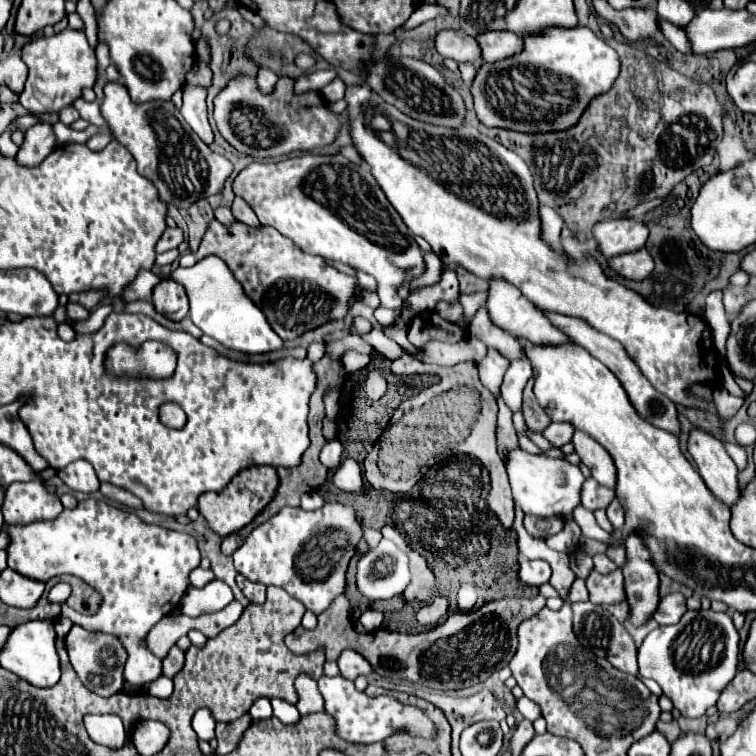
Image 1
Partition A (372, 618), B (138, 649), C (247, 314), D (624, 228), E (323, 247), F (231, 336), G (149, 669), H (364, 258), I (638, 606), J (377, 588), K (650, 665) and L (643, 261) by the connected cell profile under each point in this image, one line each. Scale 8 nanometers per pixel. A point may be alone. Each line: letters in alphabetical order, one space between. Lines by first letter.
A
B G
C F
D
E H
I
J
K
L

